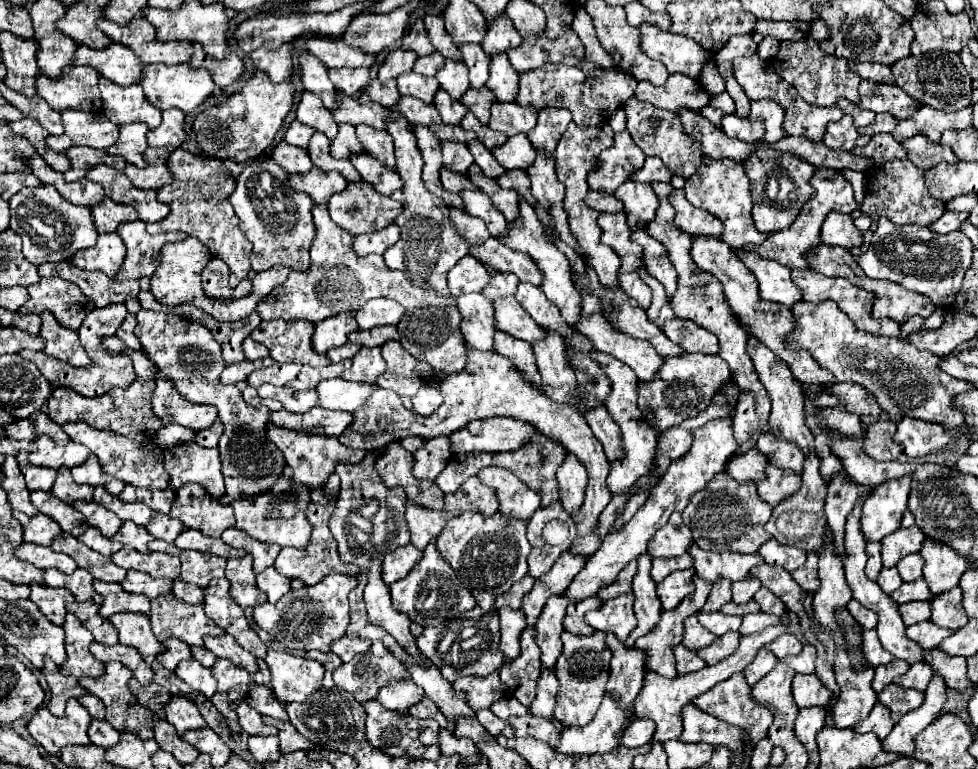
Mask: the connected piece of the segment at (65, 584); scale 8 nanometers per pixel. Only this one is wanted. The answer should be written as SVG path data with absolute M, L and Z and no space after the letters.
M48 568L44 570L44 580L52 588L68 588L78 602L94 600L96 604L102 604L102 596L94 590L94 576L84 568L78 568L74 574L62 574L54 568Z

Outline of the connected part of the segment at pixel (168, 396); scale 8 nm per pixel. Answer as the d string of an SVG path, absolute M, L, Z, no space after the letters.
M162 376L156 378L152 406L164 426L180 424L180 426L192 428L196 432L210 428L214 424L214 420L218 418L218 412L214 406L198 406L198 404L184 400L176 392L172 382L168 382Z

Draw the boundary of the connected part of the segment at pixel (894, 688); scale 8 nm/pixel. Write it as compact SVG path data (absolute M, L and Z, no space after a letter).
M888 684L888 688L884 688L880 694L878 694L878 700L890 708L892 712L892 720L898 722L906 712L922 706L924 702L924 692L918 692L918 690L908 690L908 688L902 688L898 684Z

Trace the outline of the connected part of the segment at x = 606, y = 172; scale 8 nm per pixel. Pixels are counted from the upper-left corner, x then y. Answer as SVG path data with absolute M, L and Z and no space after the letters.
M626 130L616 134L612 148L600 154L600 168L588 176L588 188L604 192L608 196L614 194L616 188L632 176L632 172L642 168L644 158L644 152L640 152Z

